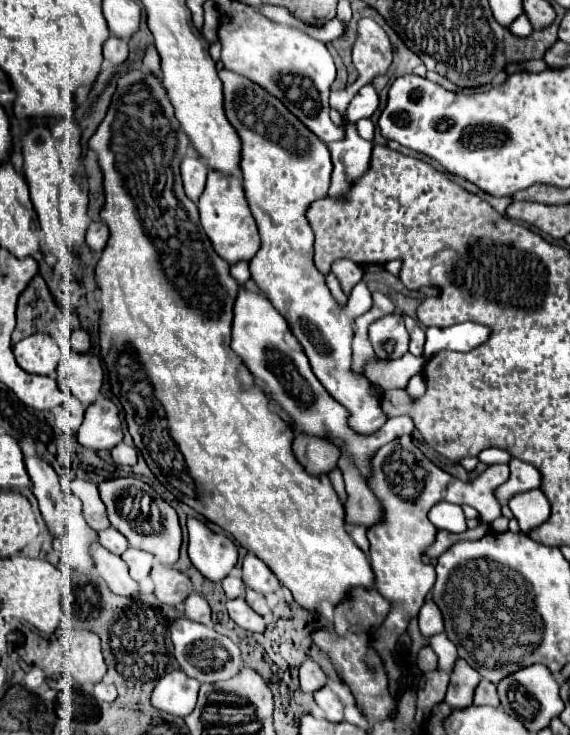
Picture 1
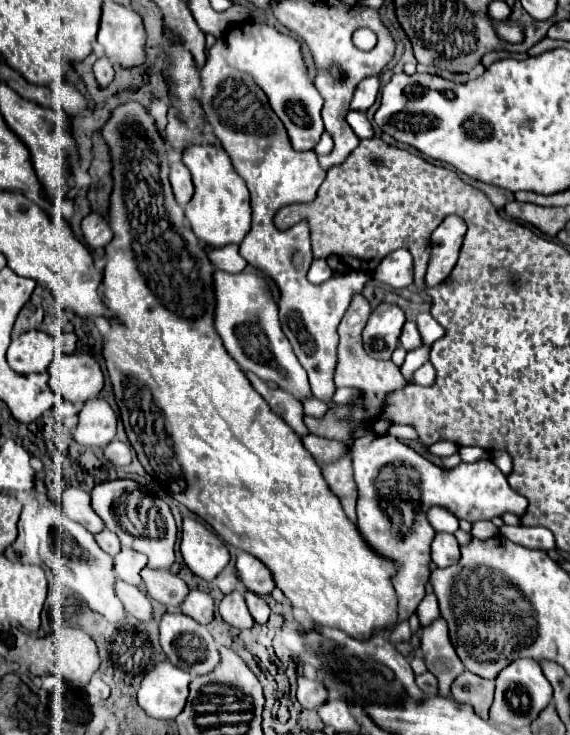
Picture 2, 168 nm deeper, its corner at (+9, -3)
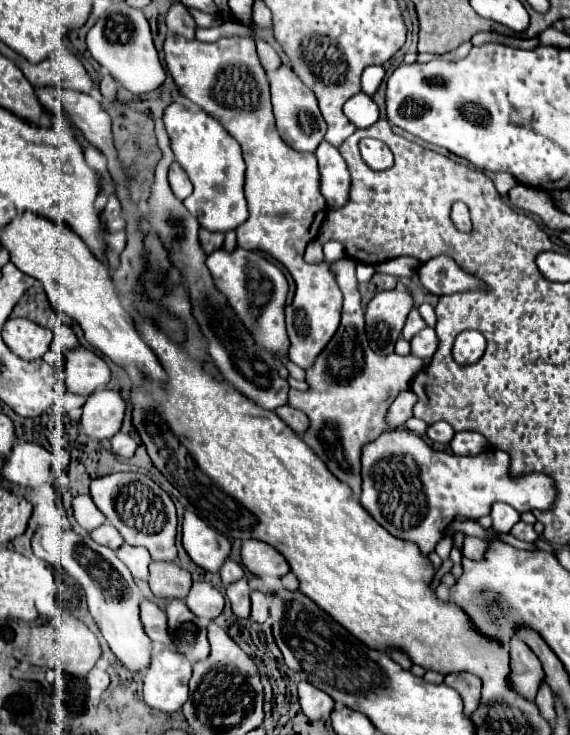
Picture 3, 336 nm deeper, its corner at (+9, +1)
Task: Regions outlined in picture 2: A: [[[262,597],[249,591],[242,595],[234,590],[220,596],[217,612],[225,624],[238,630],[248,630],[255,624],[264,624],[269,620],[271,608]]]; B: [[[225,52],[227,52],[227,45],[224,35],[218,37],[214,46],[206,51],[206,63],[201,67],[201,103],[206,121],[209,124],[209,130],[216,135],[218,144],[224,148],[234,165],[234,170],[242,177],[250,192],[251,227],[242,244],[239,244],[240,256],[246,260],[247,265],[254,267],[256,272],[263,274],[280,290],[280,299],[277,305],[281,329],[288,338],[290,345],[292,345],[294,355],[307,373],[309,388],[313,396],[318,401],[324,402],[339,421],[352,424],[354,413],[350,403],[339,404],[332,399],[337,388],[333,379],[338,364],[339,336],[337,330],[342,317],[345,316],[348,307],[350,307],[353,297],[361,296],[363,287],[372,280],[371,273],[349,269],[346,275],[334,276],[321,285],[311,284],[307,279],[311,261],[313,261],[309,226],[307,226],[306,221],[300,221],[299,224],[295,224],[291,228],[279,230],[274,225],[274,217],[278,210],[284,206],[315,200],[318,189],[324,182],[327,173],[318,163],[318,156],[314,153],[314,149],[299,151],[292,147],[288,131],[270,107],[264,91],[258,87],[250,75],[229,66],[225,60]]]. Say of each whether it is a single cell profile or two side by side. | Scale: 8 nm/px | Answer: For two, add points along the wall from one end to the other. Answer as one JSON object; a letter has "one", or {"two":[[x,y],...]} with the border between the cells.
{"A":{"two":[[243,594],[245,606],[255,623]]},"B":"one"}

